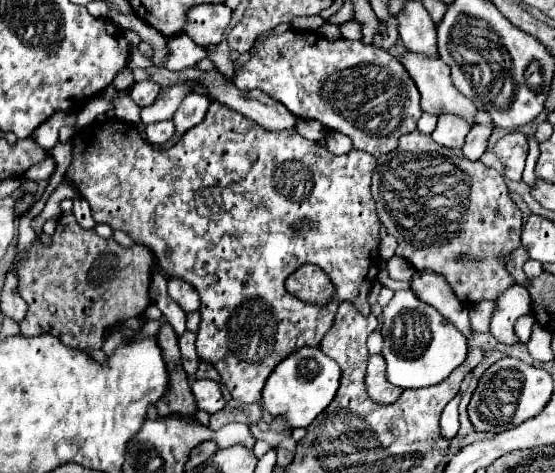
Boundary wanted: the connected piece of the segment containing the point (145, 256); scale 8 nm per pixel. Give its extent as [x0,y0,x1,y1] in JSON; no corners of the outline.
[17,214,155,352]

